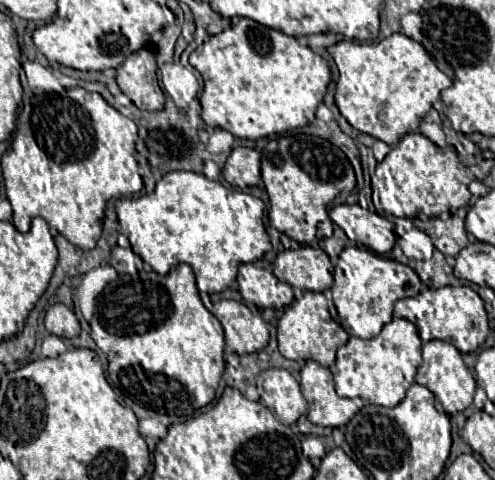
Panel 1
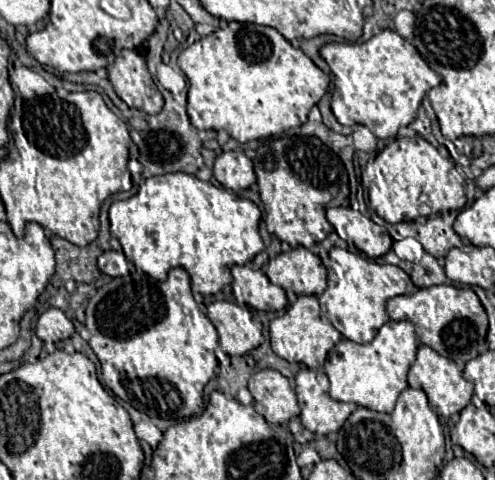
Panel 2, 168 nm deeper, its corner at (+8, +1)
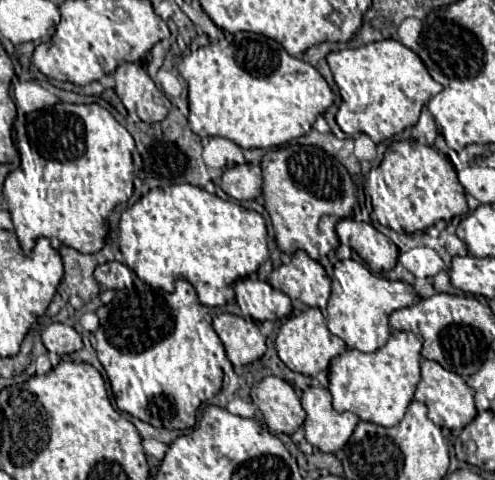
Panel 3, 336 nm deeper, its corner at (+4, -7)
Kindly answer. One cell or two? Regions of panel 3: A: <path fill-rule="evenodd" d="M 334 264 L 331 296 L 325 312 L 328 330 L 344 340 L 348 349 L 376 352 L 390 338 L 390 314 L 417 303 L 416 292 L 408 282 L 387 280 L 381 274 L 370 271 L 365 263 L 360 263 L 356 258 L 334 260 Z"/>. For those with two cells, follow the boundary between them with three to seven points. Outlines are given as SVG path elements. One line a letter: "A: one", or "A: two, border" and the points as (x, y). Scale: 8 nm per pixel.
A: one

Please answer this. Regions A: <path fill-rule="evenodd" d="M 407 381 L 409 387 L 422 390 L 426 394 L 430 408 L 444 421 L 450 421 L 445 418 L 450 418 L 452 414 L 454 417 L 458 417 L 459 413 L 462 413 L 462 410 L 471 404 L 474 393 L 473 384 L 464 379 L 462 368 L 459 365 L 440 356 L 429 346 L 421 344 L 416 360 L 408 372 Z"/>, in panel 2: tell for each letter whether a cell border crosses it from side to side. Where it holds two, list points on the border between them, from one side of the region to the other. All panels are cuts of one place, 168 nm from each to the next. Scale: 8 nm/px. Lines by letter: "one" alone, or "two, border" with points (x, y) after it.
A: one

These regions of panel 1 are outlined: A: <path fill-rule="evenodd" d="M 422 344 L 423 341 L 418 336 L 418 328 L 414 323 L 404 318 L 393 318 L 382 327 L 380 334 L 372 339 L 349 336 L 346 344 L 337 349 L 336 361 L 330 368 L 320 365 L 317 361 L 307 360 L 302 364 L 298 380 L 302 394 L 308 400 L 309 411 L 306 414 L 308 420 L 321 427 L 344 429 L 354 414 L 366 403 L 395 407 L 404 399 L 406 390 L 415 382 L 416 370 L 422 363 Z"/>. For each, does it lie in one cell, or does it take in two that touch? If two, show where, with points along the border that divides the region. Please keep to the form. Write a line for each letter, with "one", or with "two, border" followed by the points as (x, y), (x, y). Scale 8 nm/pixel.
A: two, border (330, 368), (334, 389), (338, 394), (347, 397), (357, 396), (366, 402)

